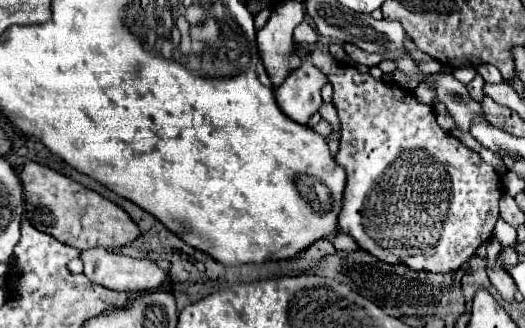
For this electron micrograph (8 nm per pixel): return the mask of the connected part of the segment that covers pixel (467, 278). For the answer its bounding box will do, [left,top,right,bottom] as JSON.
[462,256,490,304]

